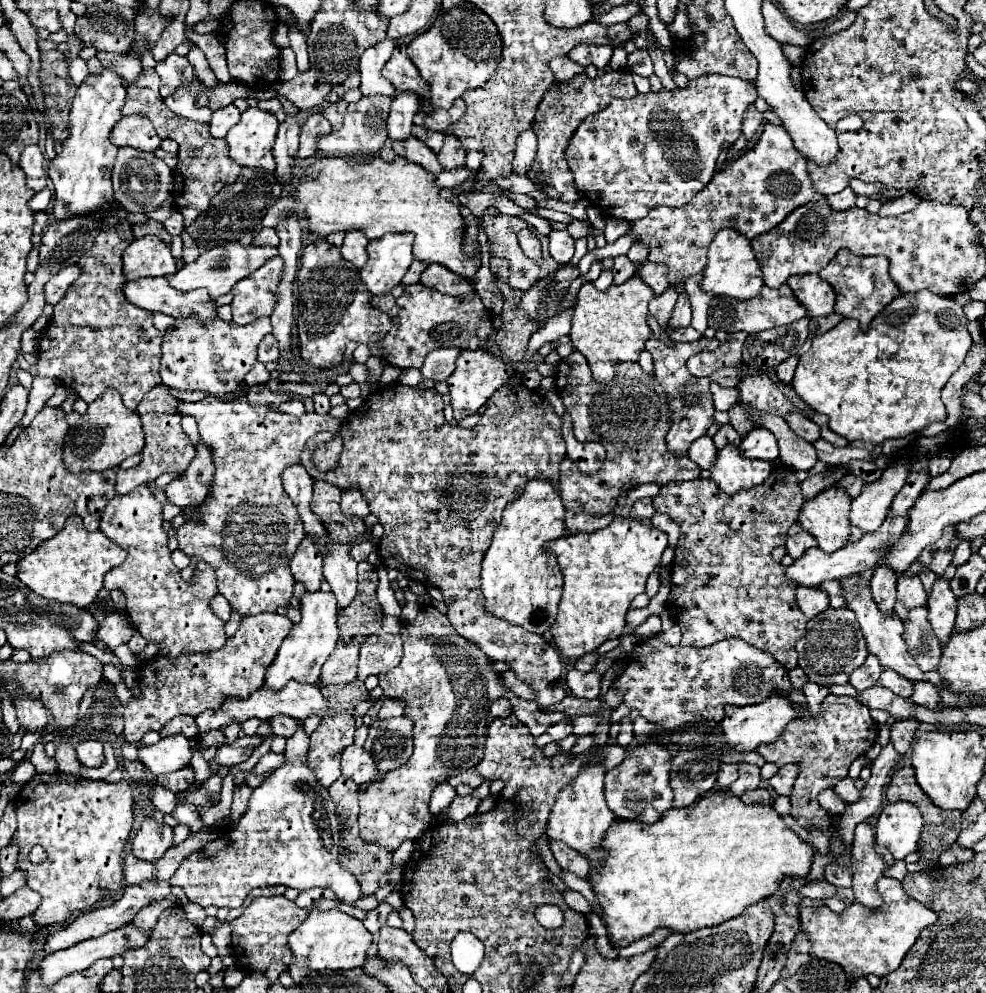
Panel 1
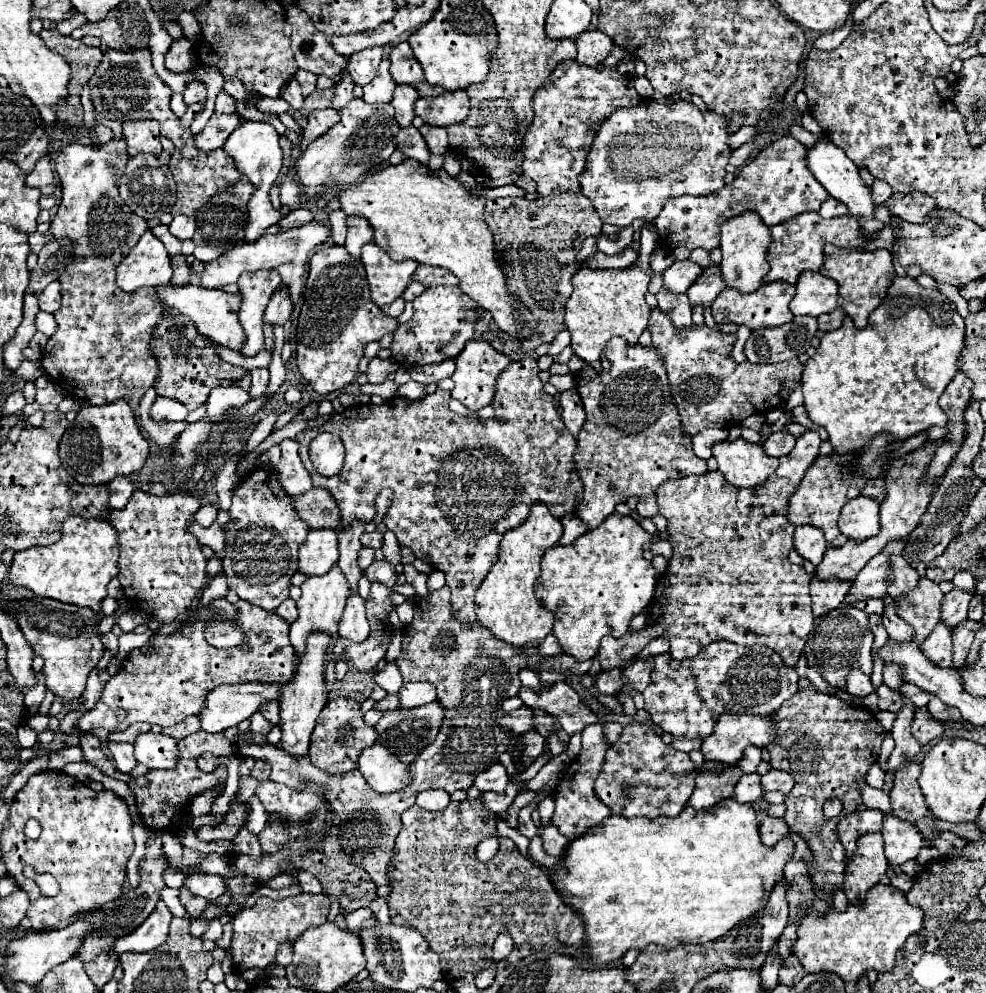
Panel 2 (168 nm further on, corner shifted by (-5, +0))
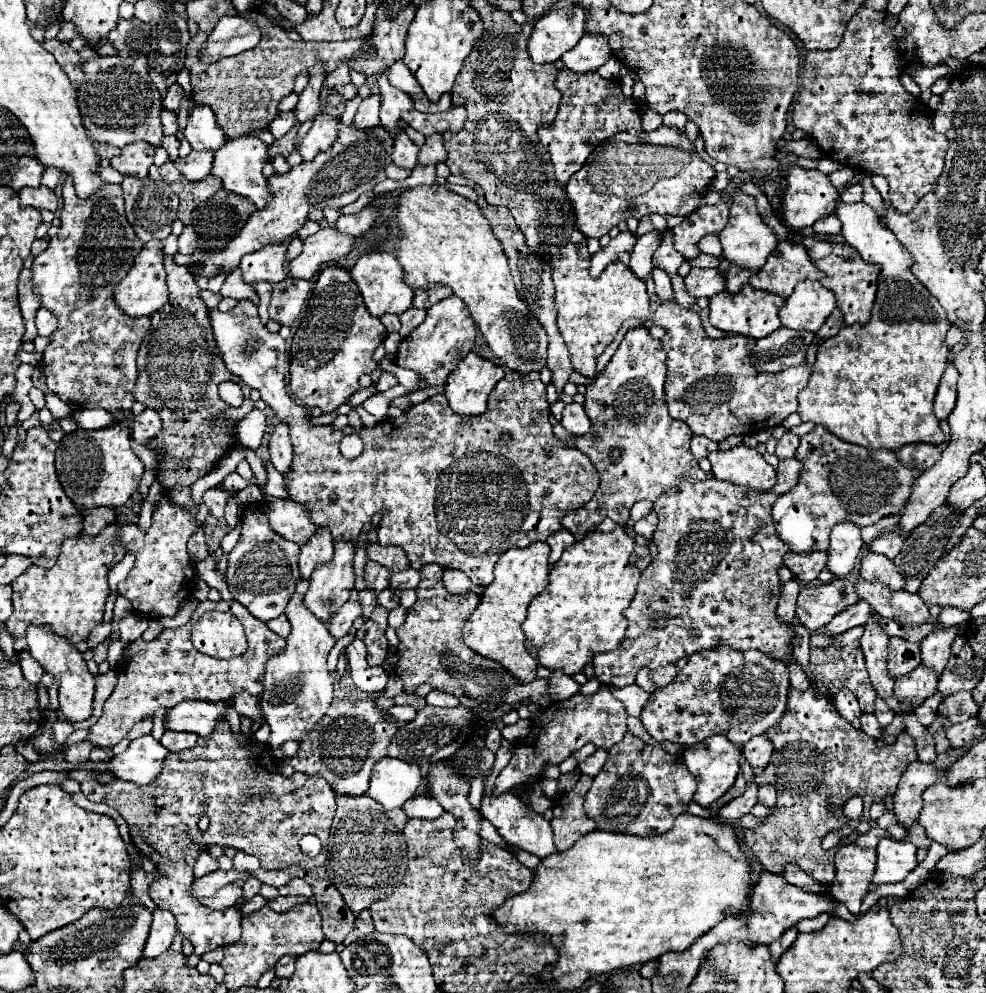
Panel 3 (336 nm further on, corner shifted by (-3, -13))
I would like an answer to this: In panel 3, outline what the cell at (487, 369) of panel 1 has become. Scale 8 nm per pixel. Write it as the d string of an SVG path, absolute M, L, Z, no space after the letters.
M469 353L445 381L445 397L451 409L459 415L483 415L489 393L503 375L503 369L495 363Z

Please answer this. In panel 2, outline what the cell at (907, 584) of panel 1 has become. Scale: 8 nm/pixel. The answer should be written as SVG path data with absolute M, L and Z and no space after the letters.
M891 556L891 562L893 562L895 574L893 574L893 580L891 580L887 592L889 592L891 598L901 598L903 596L901 592L913 590L919 584L919 574L917 574L917 570L905 558Z

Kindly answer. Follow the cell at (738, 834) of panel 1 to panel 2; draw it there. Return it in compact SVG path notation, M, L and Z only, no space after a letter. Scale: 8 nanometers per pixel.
M729 798L729 800L723 800L723 802L719 802L719 804L715 804L707 810L701 810L701 812L693 810L691 806L685 806L683 812L675 818L659 816L655 820L649 820L649 818L609 816L603 824L595 826L593 830L589 830L581 838L575 838L567 846L563 866L551 870L551 880L553 880L555 888L563 894L563 902L573 906L575 912L583 918L585 932L587 932L587 952L593 958L593 962L609 964L613 960L619 960L627 950L643 950L647 944L661 944L661 946L667 946L667 948L675 948L677 944L705 944L705 942L711 942L711 940L723 936L733 926L737 926L741 920L751 918L753 914L757 914L765 906L775 884L783 880L783 866L793 858L793 850L795 850L795 842L789 836L783 836L771 848L765 846L761 842L761 836L759 836L759 822L757 822L757 812L753 810L753 806L751 804L739 804L733 798Z

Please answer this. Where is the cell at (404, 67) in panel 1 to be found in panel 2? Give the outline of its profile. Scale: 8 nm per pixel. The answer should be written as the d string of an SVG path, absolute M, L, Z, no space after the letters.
M407 42L397 44L391 54L391 76L397 84L411 84L417 88L419 96L439 96L443 92L443 86L431 86L425 80L423 68L419 66L419 62L413 58L413 52L409 48Z

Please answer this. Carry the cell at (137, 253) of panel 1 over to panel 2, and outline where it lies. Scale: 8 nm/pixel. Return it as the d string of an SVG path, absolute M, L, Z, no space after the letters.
M149 230L117 266L117 286L123 292L135 292L143 286L161 286L171 282L171 278L173 268L169 254Z

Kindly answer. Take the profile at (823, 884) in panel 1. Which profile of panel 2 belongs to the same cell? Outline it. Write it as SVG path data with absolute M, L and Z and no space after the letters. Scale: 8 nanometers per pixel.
M813 686L799 690L793 698L783 702L783 706L775 712L775 720L779 736L767 746L771 754L769 762L773 768L791 772L795 780L793 790L785 796L787 812L783 818L789 828L799 832L813 850L809 864L811 880L823 892L833 896L843 887L845 862L841 858L845 856L845 850L837 838L839 816L825 818L823 804L827 798L839 798L845 804L841 816L851 814L855 806L861 804L857 778L865 776L871 764L877 762L885 730L867 708L853 706L837 696L821 694Z

